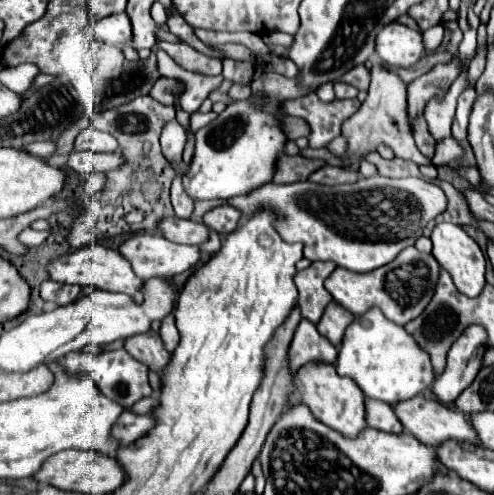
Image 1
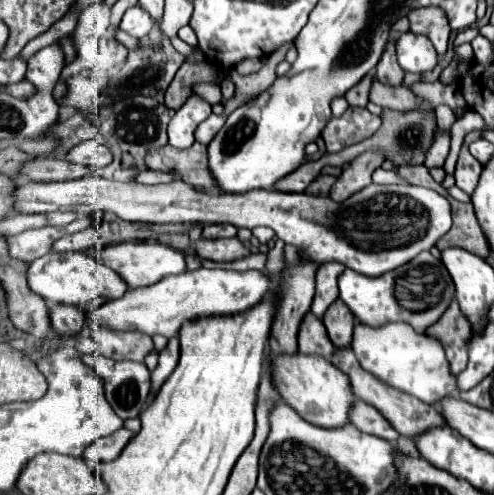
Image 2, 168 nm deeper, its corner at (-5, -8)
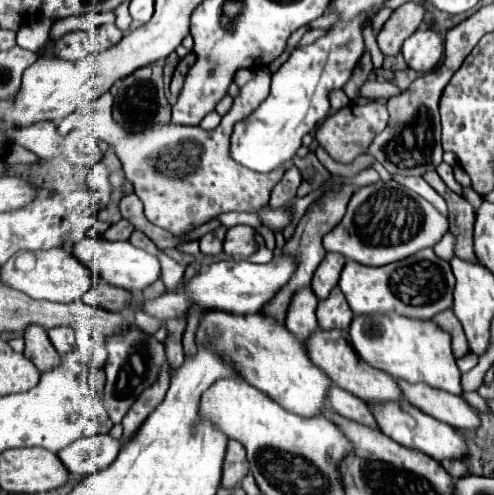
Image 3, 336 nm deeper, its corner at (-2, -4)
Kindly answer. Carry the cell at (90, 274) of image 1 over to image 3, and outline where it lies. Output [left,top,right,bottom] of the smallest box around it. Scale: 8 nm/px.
[1,248,95,302]

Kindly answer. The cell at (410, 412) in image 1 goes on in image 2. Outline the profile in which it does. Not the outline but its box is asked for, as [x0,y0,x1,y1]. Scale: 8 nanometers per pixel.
[330,348,444,438]

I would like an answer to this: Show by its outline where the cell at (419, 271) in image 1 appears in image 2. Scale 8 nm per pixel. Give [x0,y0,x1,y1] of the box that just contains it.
[338,252,454,332]

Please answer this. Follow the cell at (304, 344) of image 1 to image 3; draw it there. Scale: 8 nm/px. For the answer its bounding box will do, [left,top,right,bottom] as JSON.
[285,290,317,340]

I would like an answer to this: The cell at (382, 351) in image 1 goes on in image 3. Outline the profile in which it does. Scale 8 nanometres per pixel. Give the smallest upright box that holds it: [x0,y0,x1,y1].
[349,314,461,394]

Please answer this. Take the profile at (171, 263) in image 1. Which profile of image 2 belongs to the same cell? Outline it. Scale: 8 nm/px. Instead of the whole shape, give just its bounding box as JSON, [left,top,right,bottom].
[100,242,186,288]

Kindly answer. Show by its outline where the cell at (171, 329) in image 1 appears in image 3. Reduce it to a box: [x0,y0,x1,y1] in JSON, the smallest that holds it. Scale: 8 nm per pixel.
[121,362,169,440]

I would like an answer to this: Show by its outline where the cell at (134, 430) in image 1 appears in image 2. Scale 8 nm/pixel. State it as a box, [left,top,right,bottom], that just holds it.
[82,428,134,468]

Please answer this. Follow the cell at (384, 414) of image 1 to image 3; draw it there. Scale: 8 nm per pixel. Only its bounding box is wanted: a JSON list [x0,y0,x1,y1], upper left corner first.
[331,386,377,428]

